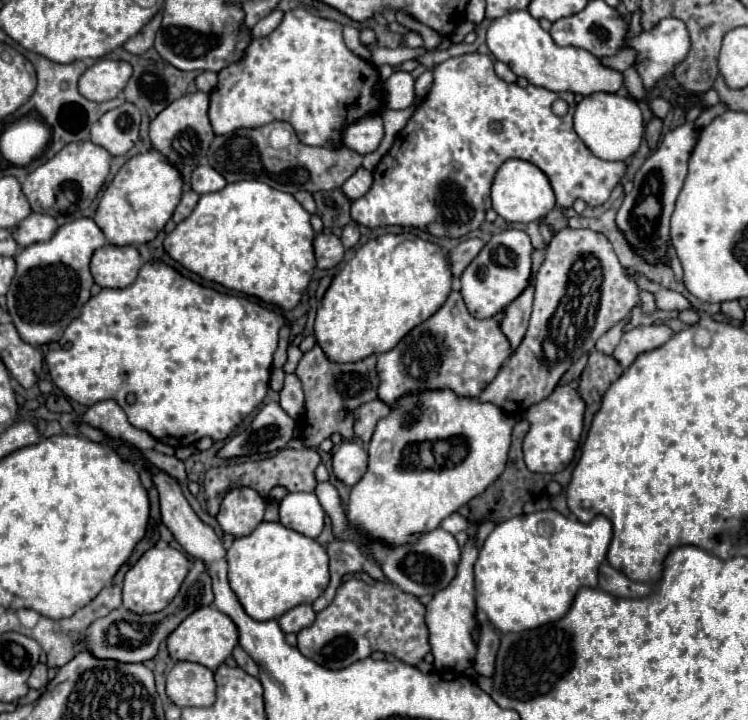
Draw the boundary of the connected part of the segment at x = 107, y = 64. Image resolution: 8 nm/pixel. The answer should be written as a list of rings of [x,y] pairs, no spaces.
[[[101,59],[93,63],[79,79],[79,93],[89,101],[109,101],[125,87],[131,67],[125,61]]]

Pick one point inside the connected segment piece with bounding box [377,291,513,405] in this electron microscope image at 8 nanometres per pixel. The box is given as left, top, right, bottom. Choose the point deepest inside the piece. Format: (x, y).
(433, 356)

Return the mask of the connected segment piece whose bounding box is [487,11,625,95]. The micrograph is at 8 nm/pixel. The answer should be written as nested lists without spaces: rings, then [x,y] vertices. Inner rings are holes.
[[[513,11],[495,19],[487,29],[487,47],[495,59],[511,67],[517,77],[525,77],[531,85],[545,87],[555,93],[575,93],[591,95],[599,91],[617,93],[623,87],[623,73],[601,63],[599,57],[577,47],[559,47],[553,43],[551,35],[541,29],[539,21],[529,15],[529,11]]]

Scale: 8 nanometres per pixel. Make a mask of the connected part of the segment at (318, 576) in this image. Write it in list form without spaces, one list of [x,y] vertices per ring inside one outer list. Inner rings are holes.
[[[259,523],[259,527],[245,537],[237,537],[233,545],[227,551],[227,563],[229,563],[229,585],[233,593],[237,595],[239,603],[243,605],[245,613],[253,617],[255,621],[269,621],[279,619],[285,611],[301,605],[301,603],[313,603],[327,587],[329,583],[329,557],[325,549],[311,537],[305,537],[293,529],[287,529],[281,523]]]

